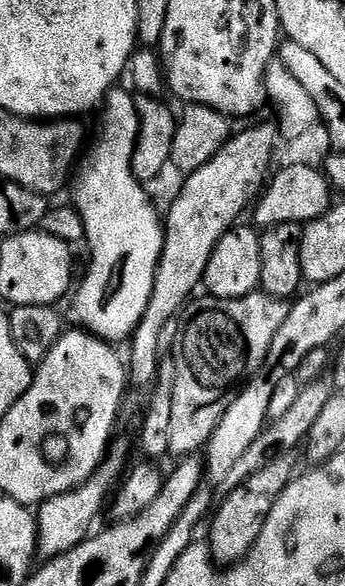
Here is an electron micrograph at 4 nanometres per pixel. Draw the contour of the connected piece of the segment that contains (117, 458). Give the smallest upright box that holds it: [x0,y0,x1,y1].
[35,444,127,559]

